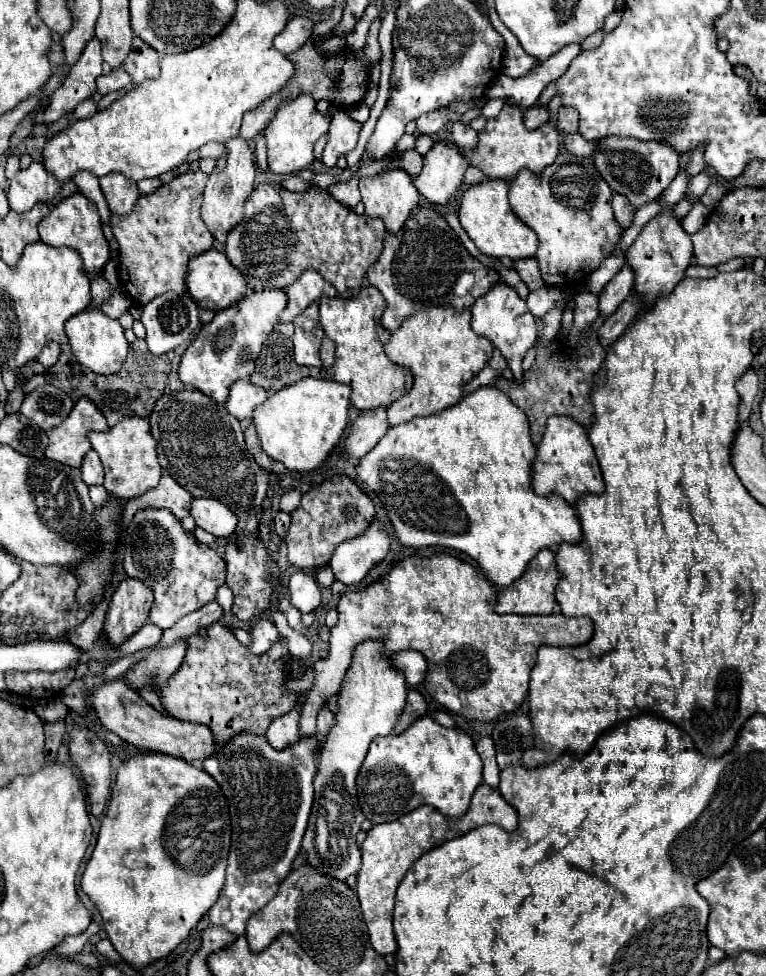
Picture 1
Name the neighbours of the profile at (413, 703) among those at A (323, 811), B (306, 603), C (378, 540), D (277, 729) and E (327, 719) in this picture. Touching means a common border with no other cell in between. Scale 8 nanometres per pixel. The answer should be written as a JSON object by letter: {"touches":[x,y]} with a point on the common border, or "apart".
{"A":{"touches":[401,711]},"B":"apart","C":"apart","D":"apart","E":"apart"}

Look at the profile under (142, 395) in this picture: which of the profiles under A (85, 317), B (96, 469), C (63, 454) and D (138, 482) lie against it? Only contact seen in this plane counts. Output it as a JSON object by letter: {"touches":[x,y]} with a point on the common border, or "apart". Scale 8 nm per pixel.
{"A":{"touches":[114,372]},"B":"apart","C":{"touches":[96,407]},"D":{"touches":[128,416]}}

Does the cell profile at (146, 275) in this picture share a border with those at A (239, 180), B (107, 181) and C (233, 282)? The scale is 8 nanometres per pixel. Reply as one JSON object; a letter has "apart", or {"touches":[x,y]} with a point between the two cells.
{"A":{"touches":[200,213]},"B":{"touches":[130,212]},"C":{"touches":[189,261]}}

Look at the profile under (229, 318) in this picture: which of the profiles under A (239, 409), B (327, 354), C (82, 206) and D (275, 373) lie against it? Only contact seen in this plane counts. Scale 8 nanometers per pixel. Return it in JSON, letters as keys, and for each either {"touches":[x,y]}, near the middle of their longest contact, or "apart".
{"A":{"touches":[231,385]},"B":"apart","C":"apart","D":{"touches":[259,353]}}

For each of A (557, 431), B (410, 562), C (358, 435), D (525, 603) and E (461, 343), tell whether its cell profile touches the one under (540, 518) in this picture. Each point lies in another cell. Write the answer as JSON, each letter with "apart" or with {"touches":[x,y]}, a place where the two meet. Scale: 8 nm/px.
{"A":{"touches":[542,494]},"B":{"touches":[489,581]},"C":{"touches":[374,446]},"D":{"touches":[526,567]},"E":{"touches":[428,415]}}

